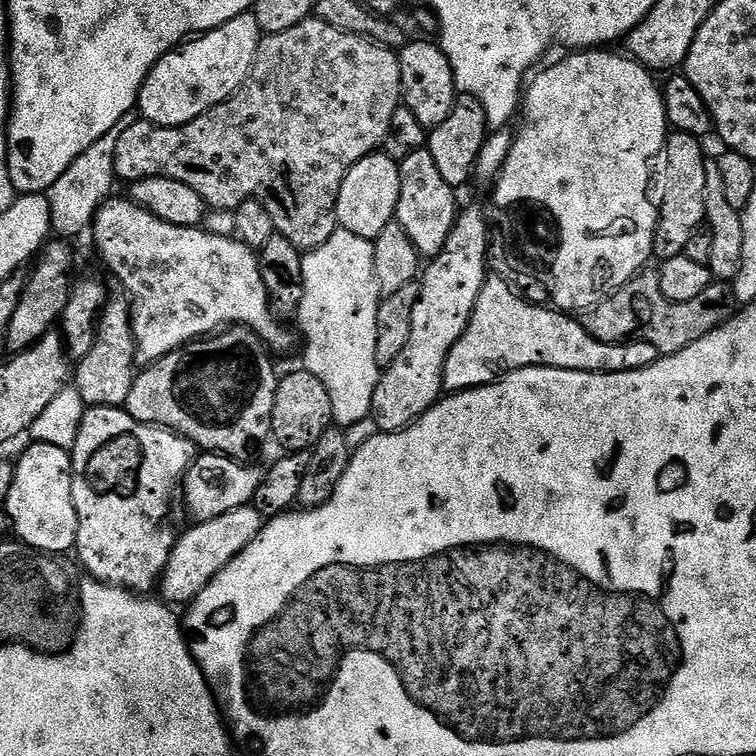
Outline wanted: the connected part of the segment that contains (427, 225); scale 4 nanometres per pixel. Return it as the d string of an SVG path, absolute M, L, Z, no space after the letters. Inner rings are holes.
M427 147L410 154L410 158L399 161L399 165L400 193L395 223L406 230L421 257L434 257L446 246L452 228L456 225L457 189L451 188L446 178L442 178L442 173L438 171L438 165L434 162L434 157L428 153Z

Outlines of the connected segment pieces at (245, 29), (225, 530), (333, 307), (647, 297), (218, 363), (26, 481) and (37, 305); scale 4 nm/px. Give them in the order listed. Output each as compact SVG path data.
M246 11L238 18L230 18L230 22L197 35L173 48L152 67L142 86L138 101L138 111L141 117L158 126L180 128L183 124L188 124L194 118L201 116L206 110L218 106L223 100L230 99L250 74L261 39L262 33L258 26L258 18L251 11Z
M255 506L230 510L230 514L222 514L222 518L193 523L193 528L185 536L181 535L172 548L164 574L160 577L159 595L172 606L191 604L231 560L246 550L248 543L260 533L265 523L265 517Z
M338 227L324 245L303 253L303 258L304 293L298 313L305 340L302 368L303 371L314 374L314 378L318 378L318 382L322 382L326 390L330 390L333 421L341 429L349 430L348 428L371 417L374 390L378 386L382 371L376 357L378 310L382 293L374 274L374 243L366 238L358 238L358 234L350 234L350 230Z
M641 270L634 279L623 284L613 296L596 305L583 317L585 330L598 338L598 342L626 344L630 340L641 340L650 342L660 356L669 356L686 350L686 346L698 342L698 338L706 338L710 330L731 320L738 311L736 292L731 283L713 282L689 304L670 302L670 298L662 294L659 271L648 271Z
M229 326L213 335L194 340L190 344L183 344L178 350L166 354L166 358L162 358L158 363L149 364L143 370L137 371L136 381L130 390L130 398L126 398L124 408L130 414L130 418L143 424L155 424L158 428L167 428L169 432L177 432L197 449L205 452L220 452L224 456L247 457L247 452L254 451L264 439L267 441L272 434L272 415L274 414L274 394L278 383L278 371L276 372L275 366L272 365L271 358L273 359L268 345L261 342L258 334L254 334L249 328Z
M30 443L28 449L21 454L20 460L15 461L16 474L14 486L6 501L6 511L10 521L11 531L17 532L19 539L30 548L49 554L68 554L76 547L78 534L78 514L74 508L74 494L72 493L72 458L69 450L56 445Z
M56 238L44 245L38 256L40 265L32 272L32 277L27 277L24 293L14 310L14 318L10 318L10 330L8 331L7 347L13 353L24 352L31 344L37 344L46 333L53 331L54 325L59 321L60 315L66 310L66 302L72 293L74 275L72 276L72 248L71 243Z

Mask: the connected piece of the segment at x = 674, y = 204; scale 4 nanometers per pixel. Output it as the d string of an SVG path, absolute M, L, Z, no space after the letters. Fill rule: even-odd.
M673 131L666 141L668 156L668 181L664 184L664 201L658 204L656 237L652 247L653 257L663 262L684 255L686 242L705 223L706 217L706 166L709 161L704 157L704 148L697 137L685 132Z

